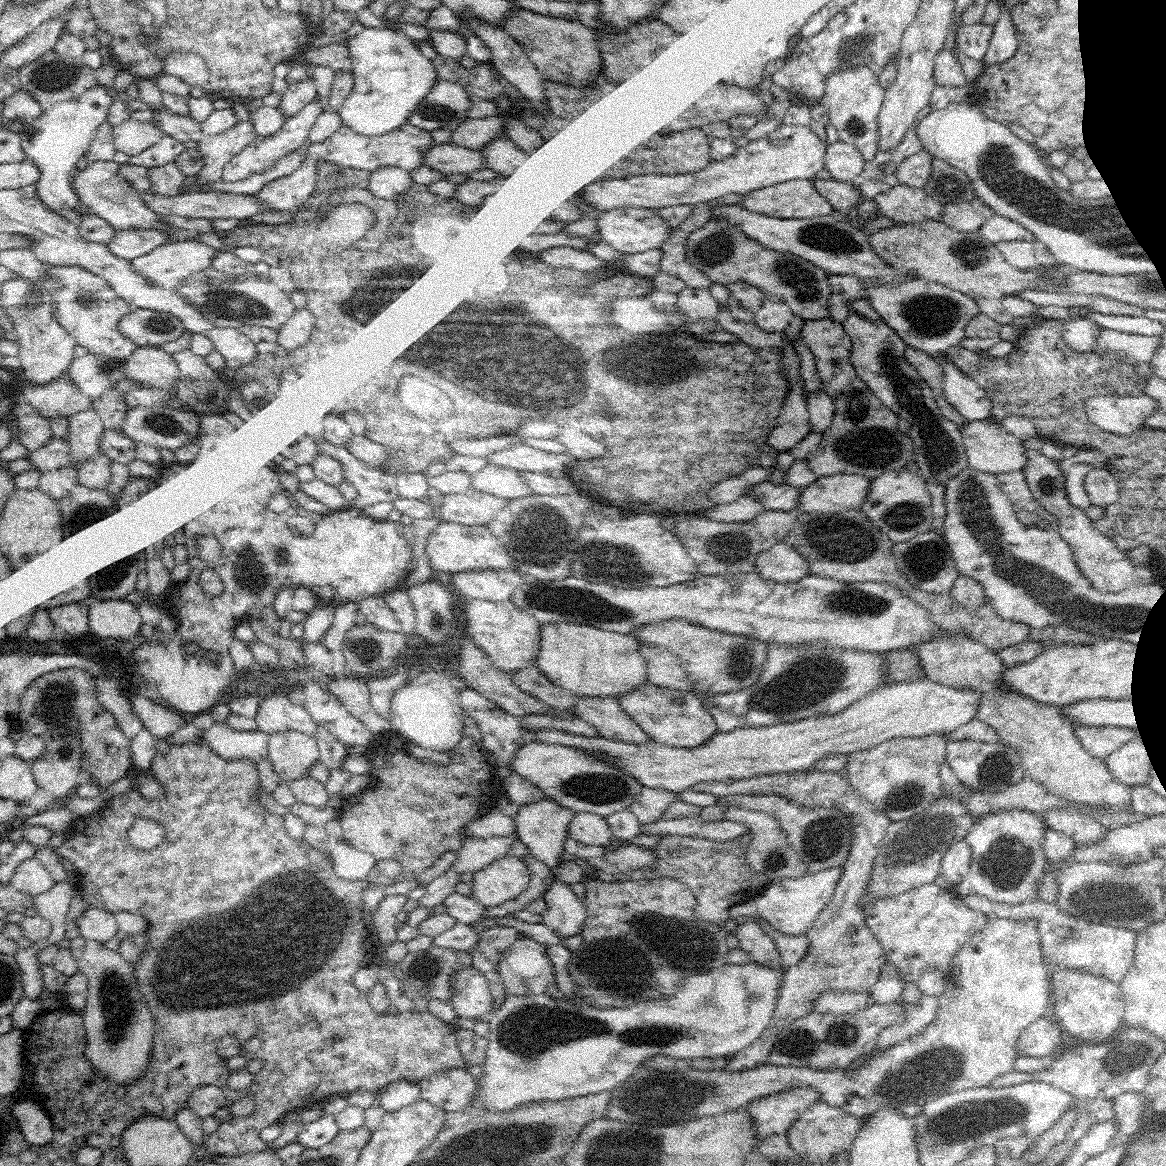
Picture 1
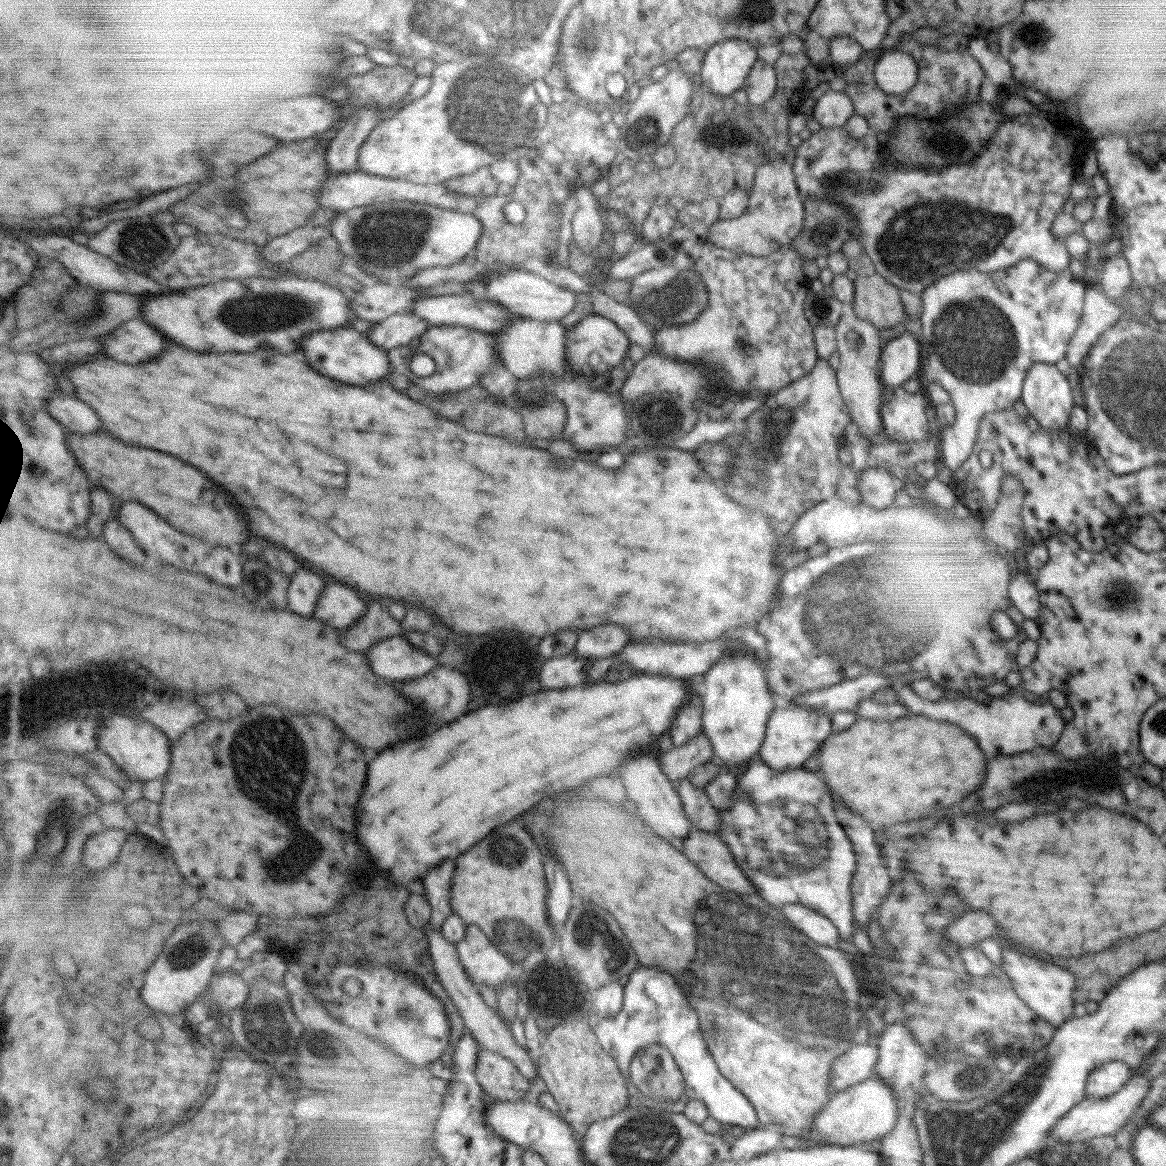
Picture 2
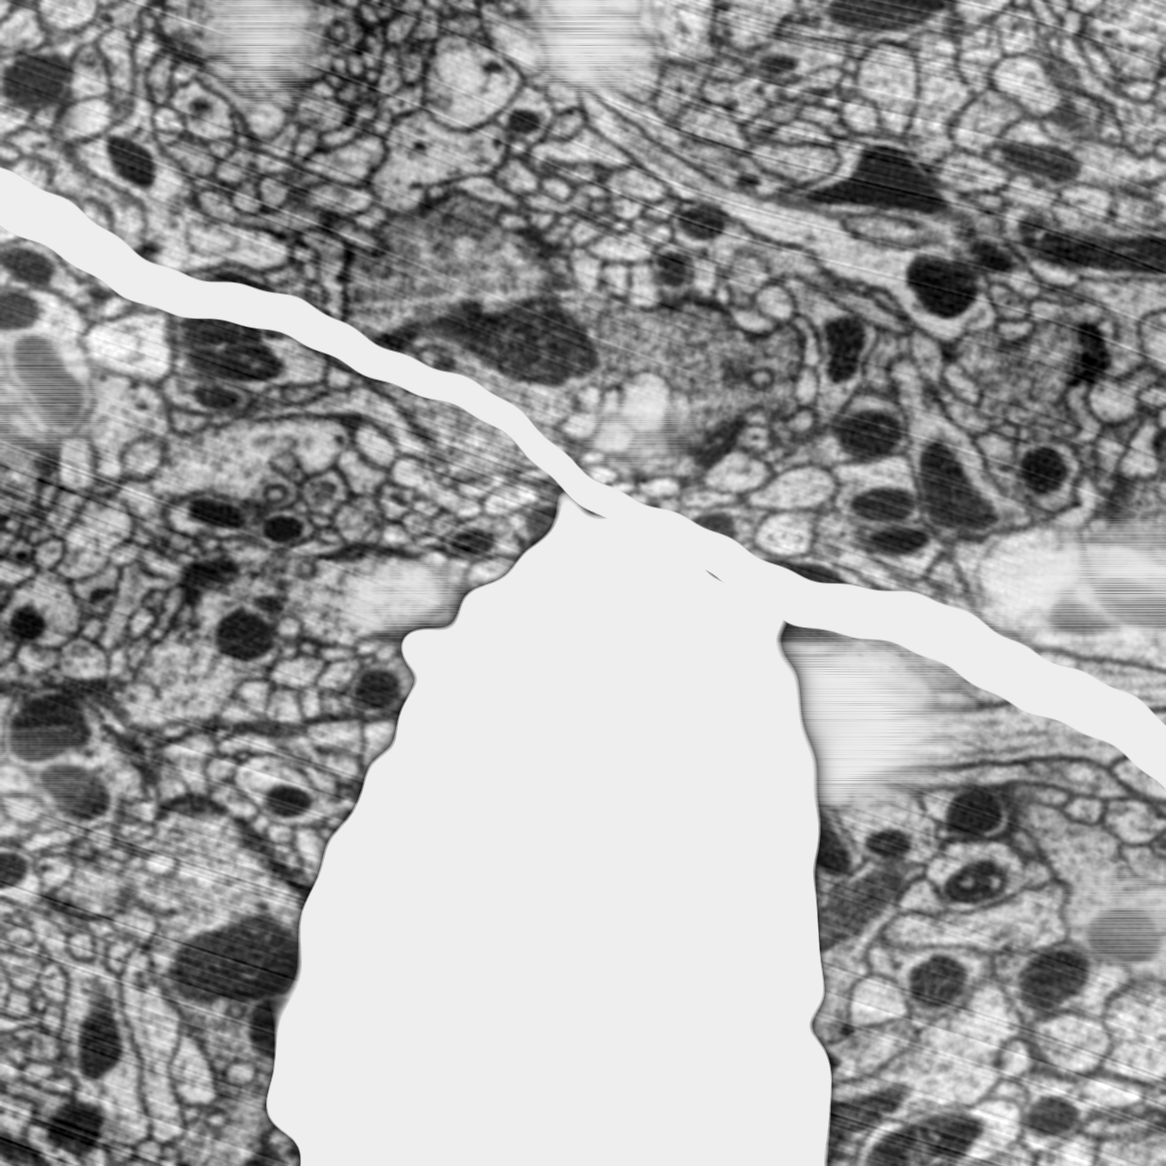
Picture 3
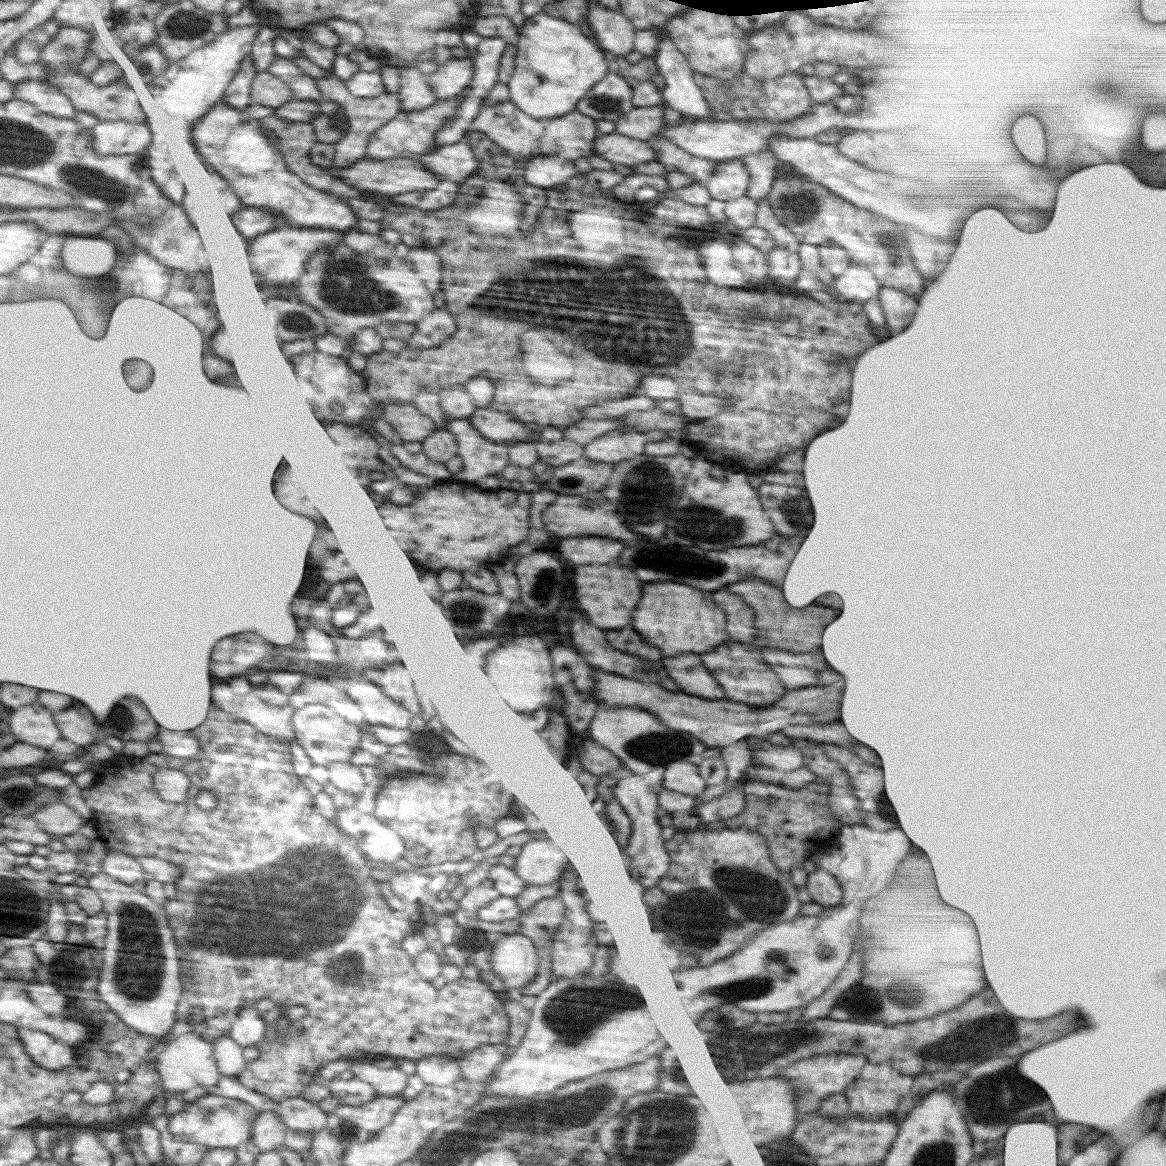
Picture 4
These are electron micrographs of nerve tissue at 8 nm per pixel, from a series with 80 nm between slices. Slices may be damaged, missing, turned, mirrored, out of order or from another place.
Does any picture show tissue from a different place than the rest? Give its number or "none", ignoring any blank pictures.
2

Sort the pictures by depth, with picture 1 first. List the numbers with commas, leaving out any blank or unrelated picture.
1, 4, 3

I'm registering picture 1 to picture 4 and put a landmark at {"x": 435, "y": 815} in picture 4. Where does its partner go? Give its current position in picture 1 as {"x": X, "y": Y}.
{"x": 400, "y": 830}

